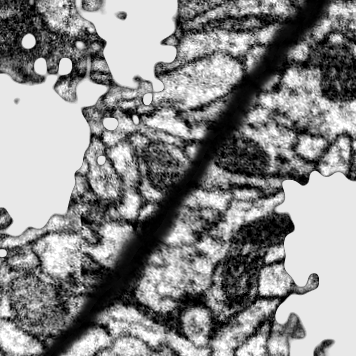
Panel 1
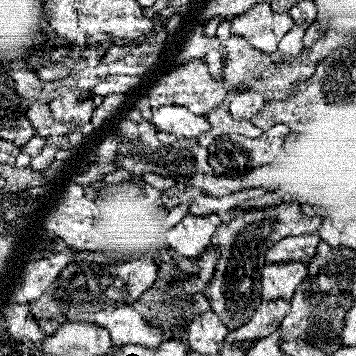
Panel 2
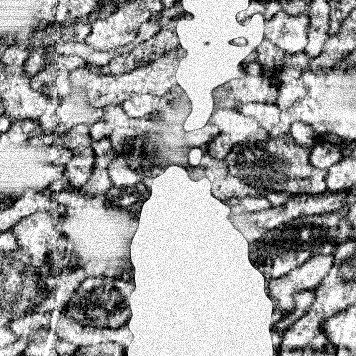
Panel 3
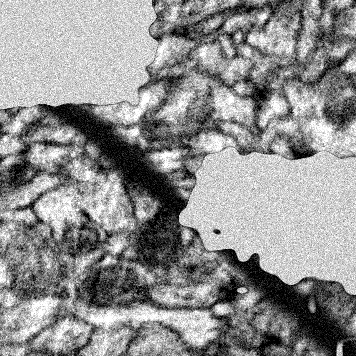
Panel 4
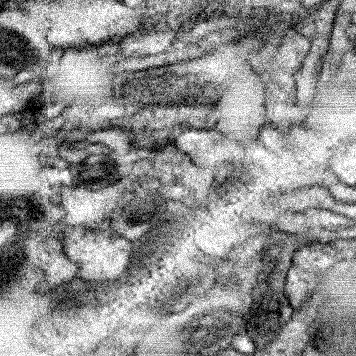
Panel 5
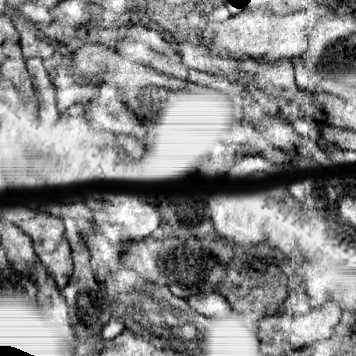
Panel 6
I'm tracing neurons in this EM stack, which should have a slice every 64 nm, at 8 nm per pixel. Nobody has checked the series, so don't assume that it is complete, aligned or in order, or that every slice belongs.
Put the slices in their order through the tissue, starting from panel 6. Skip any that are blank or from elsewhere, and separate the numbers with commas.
6, 5, 2, 1, 3, 4

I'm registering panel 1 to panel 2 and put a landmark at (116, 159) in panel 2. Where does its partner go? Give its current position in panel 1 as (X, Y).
(153, 185)

